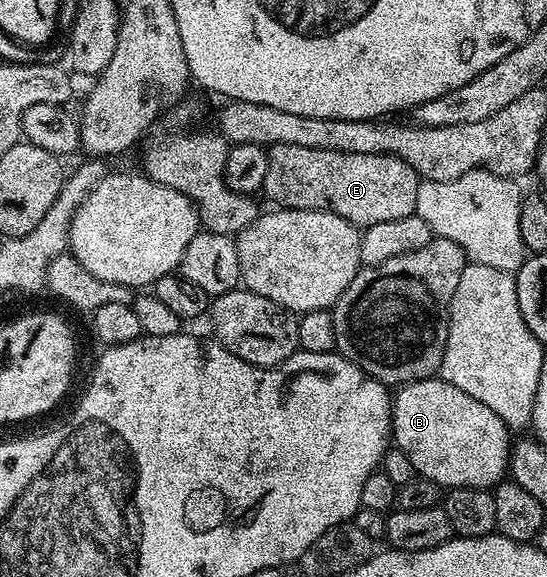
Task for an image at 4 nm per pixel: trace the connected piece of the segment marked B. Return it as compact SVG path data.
M441 378L413 380L392 396L392 440L408 454L415 473L443 489L493 489L502 483L510 466L511 429L484 402L464 394Z

